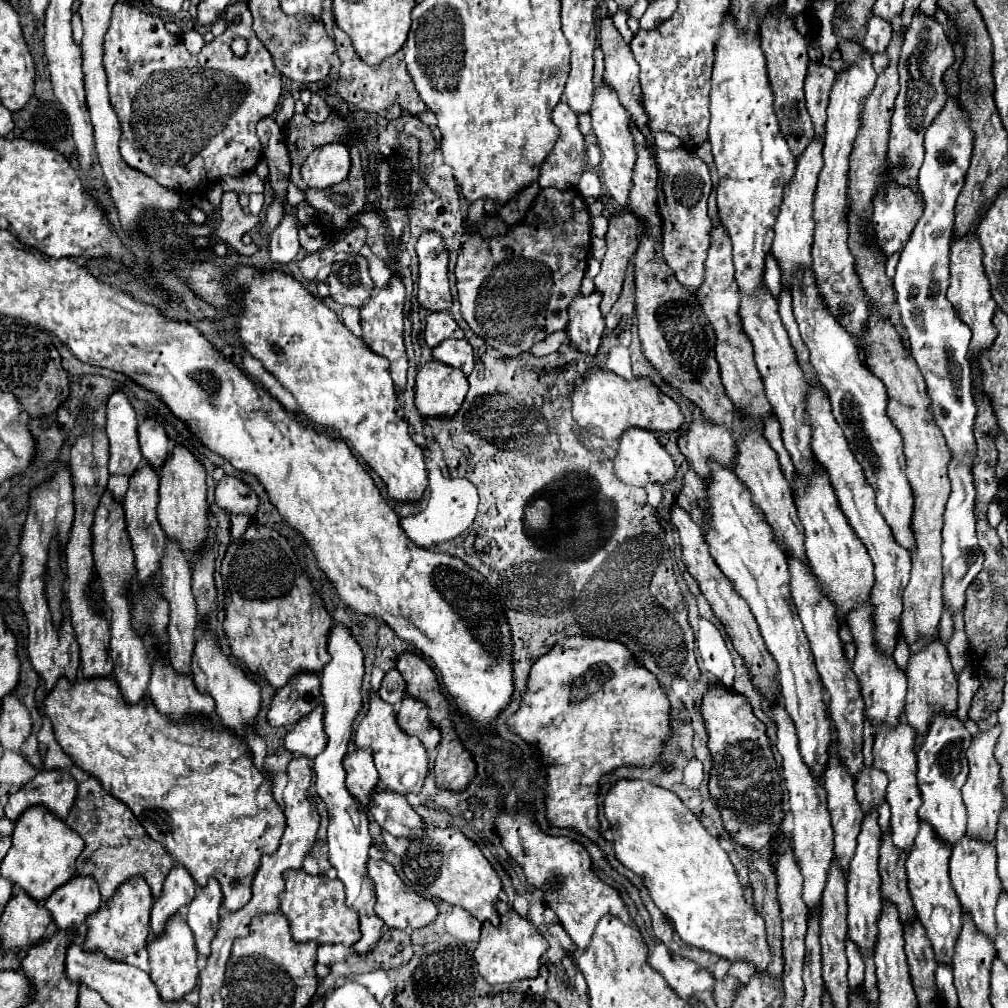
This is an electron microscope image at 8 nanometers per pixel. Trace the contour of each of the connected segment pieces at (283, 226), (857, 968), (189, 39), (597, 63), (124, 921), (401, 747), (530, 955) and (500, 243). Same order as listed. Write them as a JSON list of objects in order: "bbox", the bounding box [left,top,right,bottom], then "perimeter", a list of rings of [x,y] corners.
[{"bbox":[269,210,301,264],"perimeter":[[[289,210],[285,212],[283,220],[279,222],[279,226],[271,232],[269,238],[269,246],[271,246],[271,260],[277,264],[289,264],[295,260],[297,252],[301,250],[299,240],[297,240],[297,218],[295,214],[291,214]]]},{"bbox":[847,940,865,992],"perimeter":[[[847,940],[847,958],[849,958],[849,986],[851,986],[851,990],[857,992],[857,988],[861,988],[861,984],[863,984],[865,964],[863,964],[859,948],[851,940]]]},{"bbox":[183,30,203,54],"perimeter":[[[195,30],[185,32],[183,34],[183,42],[185,42],[185,46],[187,46],[187,50],[191,54],[199,54],[199,50],[203,48],[203,36],[199,32],[195,32]]]},{"bbox":[594,46,604,87],"perimeter":[[[599,46],[594,50],[594,85],[598,87],[604,74],[604,54]]]},{"bbox":[83,876,153,960],"perimeter":[[[133,876],[131,880],[123,882],[115,890],[109,902],[103,902],[97,912],[87,918],[87,938],[83,948],[85,950],[101,950],[111,960],[125,960],[127,954],[135,954],[147,946],[149,938],[149,912],[151,912],[153,896],[151,888],[143,880],[143,876]]]},{"bbox":[355,690,429,794],"perimeter":[[[375,690],[367,692],[369,696],[369,710],[361,718],[355,730],[355,746],[357,748],[371,748],[375,758],[375,768],[379,772],[379,784],[383,790],[393,790],[399,794],[419,792],[423,786],[423,780],[429,772],[429,756],[419,738],[413,738],[405,734],[397,724],[395,708],[387,702],[383,702]]]},{"bbox":[475,900,547,984],"perimeter":[[[497,900],[495,902],[499,912],[499,926],[493,926],[491,922],[483,922],[481,938],[475,948],[475,960],[479,974],[489,984],[501,984],[501,982],[515,982],[523,978],[535,978],[539,972],[539,958],[547,950],[547,940],[541,936],[541,932],[523,916],[519,916],[507,902]]]},{"bbox":[455,188,591,358],"perimeter":[[[545,188],[533,202],[527,218],[513,226],[503,238],[483,240],[479,234],[469,234],[457,258],[455,276],[461,302],[461,316],[471,330],[505,358],[517,358],[533,344],[549,334],[567,328],[567,308],[575,298],[579,284],[587,272],[589,244],[591,244],[591,216],[583,196],[577,190],[559,192]]]}]

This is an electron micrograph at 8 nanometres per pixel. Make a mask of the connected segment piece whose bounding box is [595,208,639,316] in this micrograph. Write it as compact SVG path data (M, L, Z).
M625 208L619 220L609 224L605 242L607 242L607 254L601 262L601 272L595 276L595 292L601 294L601 314L607 316L613 304L617 302L623 280L627 274L627 266L639 246L637 240L639 232L639 220L629 214Z

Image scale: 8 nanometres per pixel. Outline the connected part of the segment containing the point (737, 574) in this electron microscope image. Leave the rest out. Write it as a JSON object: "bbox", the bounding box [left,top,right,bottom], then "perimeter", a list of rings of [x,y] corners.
{"bbox":[705,464,833,778],"perimeter":[[[713,464],[711,482],[707,486],[707,498],[709,528],[705,542],[709,544],[709,552],[715,558],[721,572],[731,580],[735,592],[739,592],[739,596],[749,604],[751,614],[759,624],[765,646],[779,666],[783,706],[797,728],[799,752],[805,764],[811,768],[811,772],[817,778],[821,778],[829,762],[829,748],[833,744],[833,724],[823,702],[823,684],[815,670],[815,660],[789,592],[787,556],[775,542],[771,526],[765,524],[763,514],[753,506],[751,492],[747,492],[747,486],[735,476],[733,470]]]}

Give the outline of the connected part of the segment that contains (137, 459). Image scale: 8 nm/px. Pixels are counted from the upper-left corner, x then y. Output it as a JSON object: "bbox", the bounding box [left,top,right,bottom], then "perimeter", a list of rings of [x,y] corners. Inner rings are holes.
{"bbox":[107,392,141,476],"perimeter":[[[115,392],[107,400],[107,438],[109,438],[109,472],[131,476],[141,466],[141,450],[137,440],[137,416],[123,392]]]}

